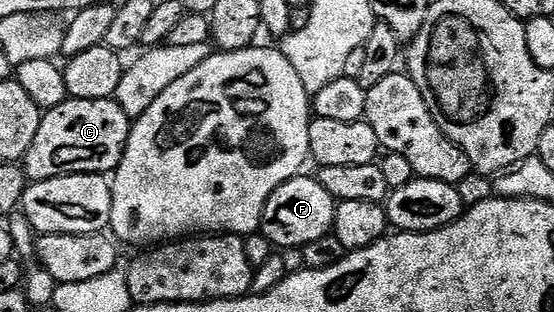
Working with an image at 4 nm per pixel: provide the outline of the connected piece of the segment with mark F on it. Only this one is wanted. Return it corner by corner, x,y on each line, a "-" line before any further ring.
299,176
290,178
268,200
262,213
260,233
276,248
295,246
301,248
320,240
334,229
336,201
318,182
317,177

